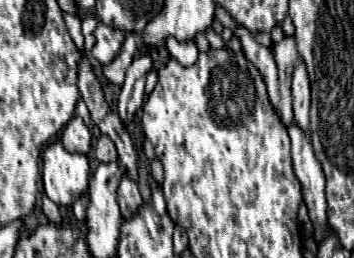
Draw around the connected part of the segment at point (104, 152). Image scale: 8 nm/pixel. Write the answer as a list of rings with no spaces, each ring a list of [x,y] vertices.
[[[101,136],[95,146],[95,156],[99,162],[117,162],[117,148],[109,136]]]

